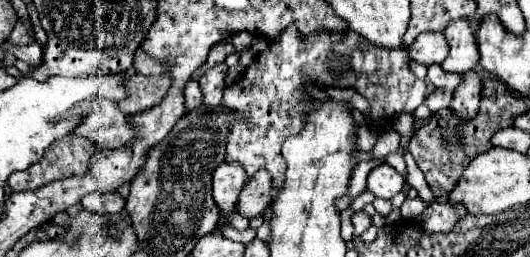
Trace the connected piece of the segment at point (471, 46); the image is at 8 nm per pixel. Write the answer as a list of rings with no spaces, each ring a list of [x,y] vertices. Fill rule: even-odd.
[[[456,19],[450,21],[444,37],[450,45],[450,53],[442,63],[444,71],[452,71],[452,73],[464,73],[476,67],[478,63],[478,45],[476,45],[476,37],[470,29],[468,19]]]

